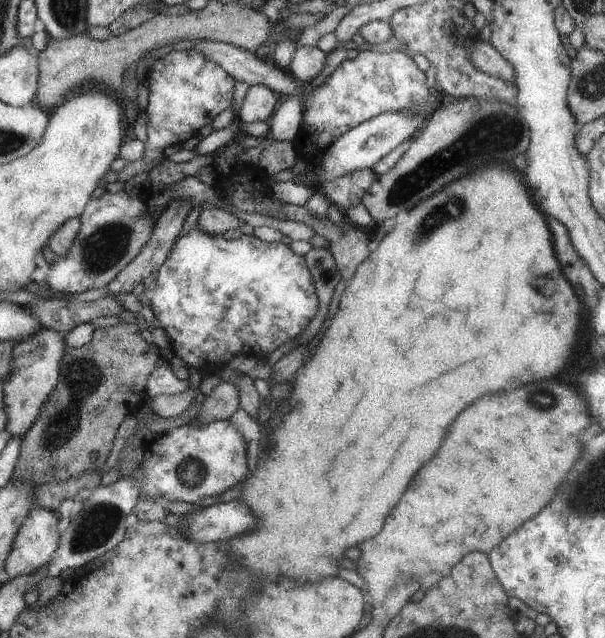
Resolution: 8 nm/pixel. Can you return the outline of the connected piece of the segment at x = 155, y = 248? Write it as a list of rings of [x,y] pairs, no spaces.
[[[177,200],[176,202],[171,203],[166,210],[158,216],[158,220],[156,221],[156,224],[154,224],[154,228],[152,228],[152,234],[150,234],[150,238],[148,238],[148,242],[142,246],[142,250],[136,254],[136,258],[134,258],[128,266],[122,268],[122,270],[106,284],[105,289],[107,290],[108,295],[114,297],[131,293],[134,286],[142,282],[148,274],[153,273],[158,266],[166,260],[166,256],[168,256],[172,244],[174,244],[176,238],[178,238],[178,232],[180,232],[182,228],[184,219],[190,211],[189,206],[188,202]]]

